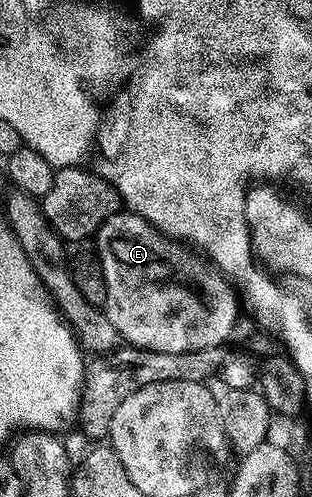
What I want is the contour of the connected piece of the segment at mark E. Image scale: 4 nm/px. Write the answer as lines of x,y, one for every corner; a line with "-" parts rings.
130,212
112,214
99,225
94,242
99,249
97,261
105,280
105,313
128,347
174,354
193,352
197,348
222,347
223,341
234,332
235,321
241,315
236,287
206,261
174,250
171,247
174,245
141,216

